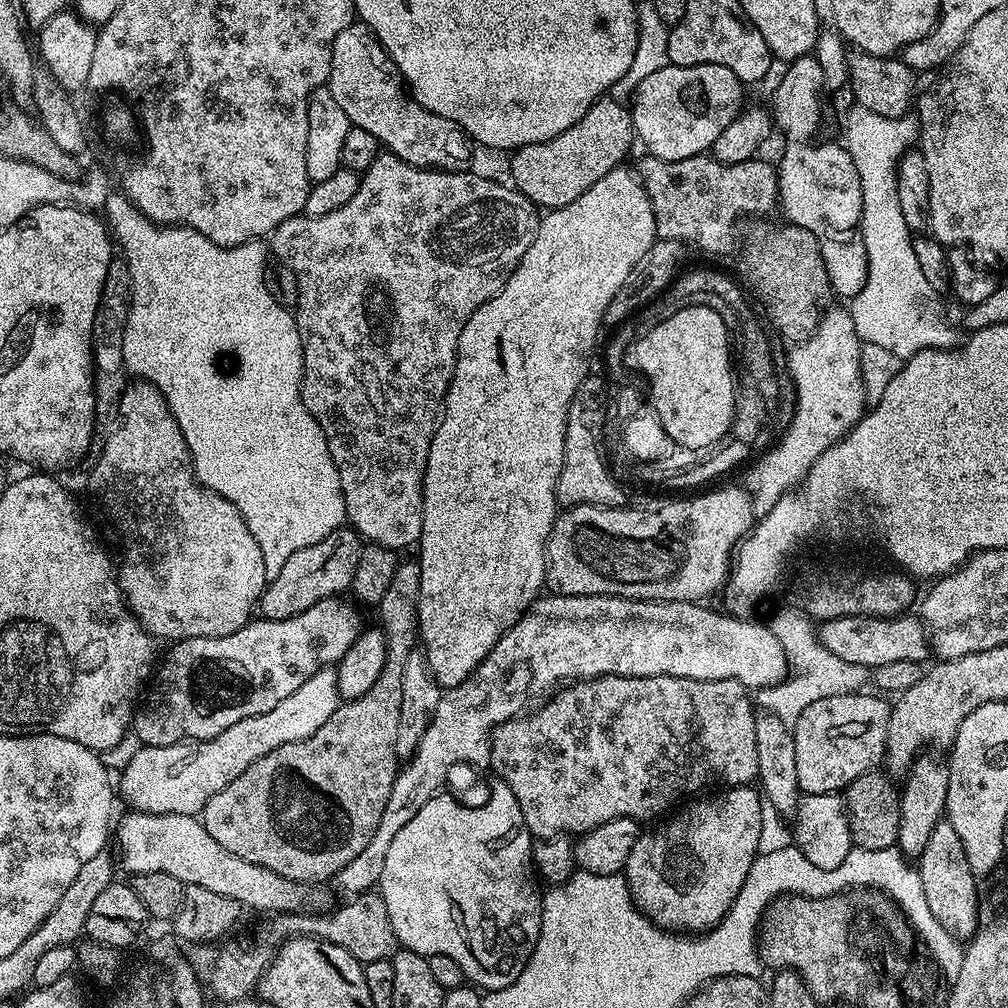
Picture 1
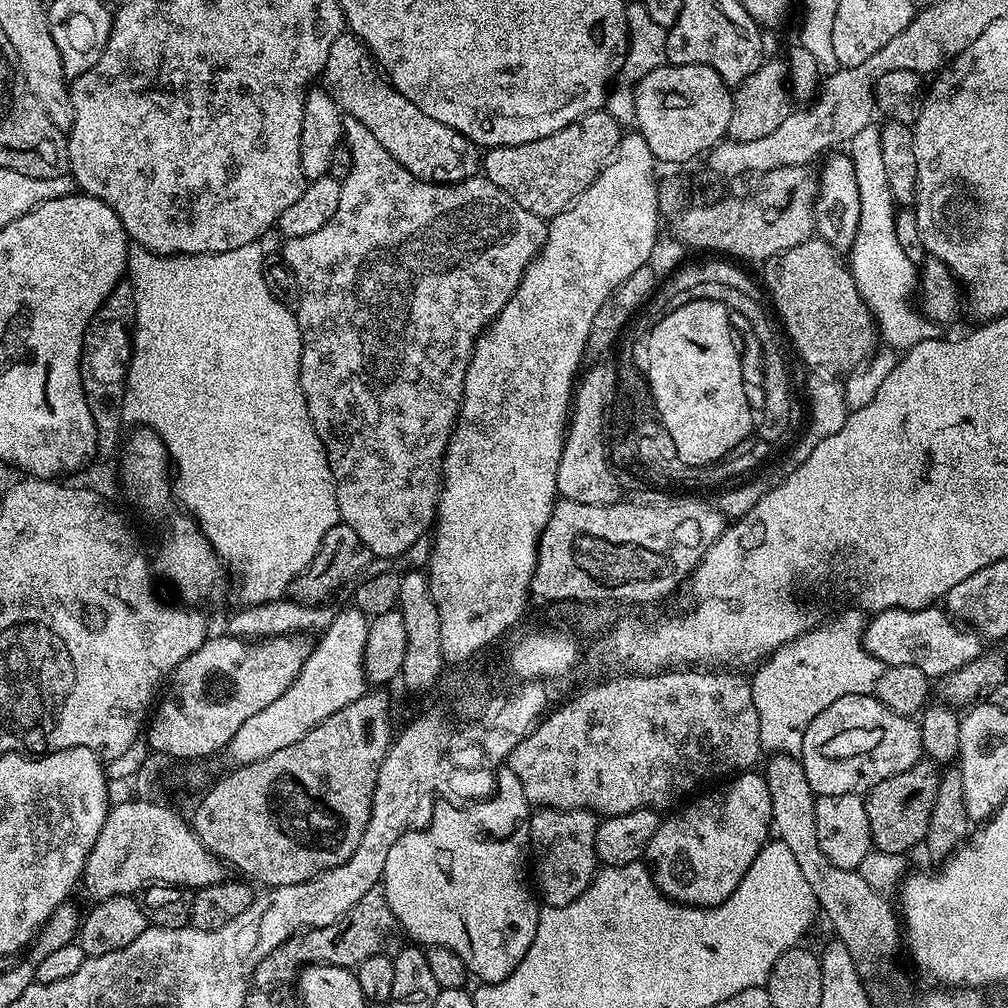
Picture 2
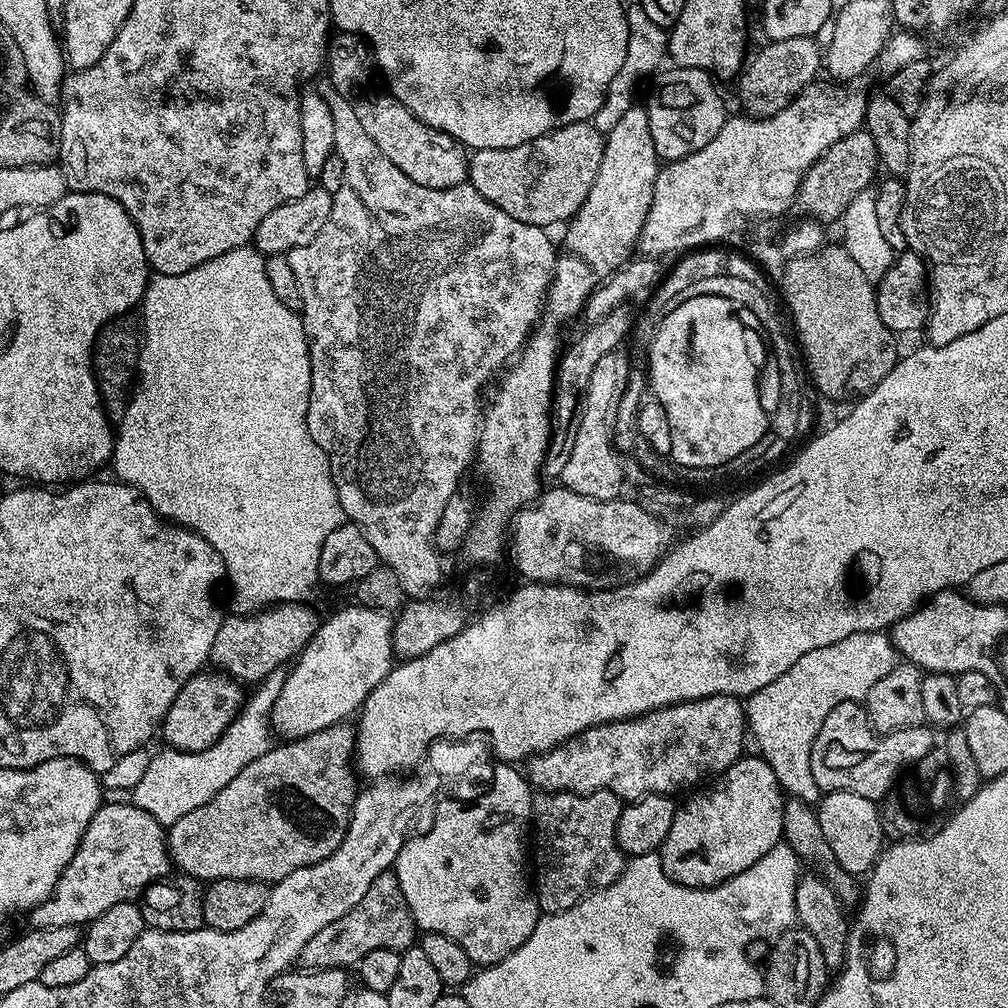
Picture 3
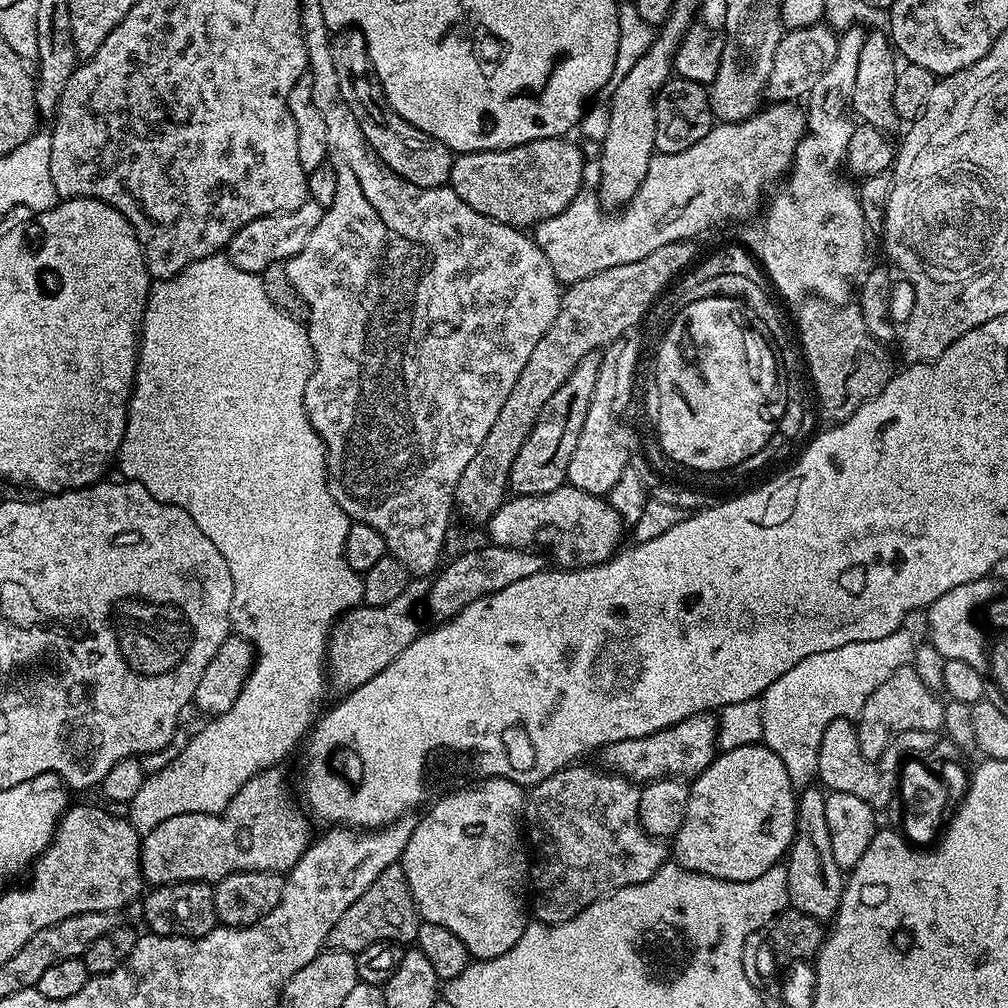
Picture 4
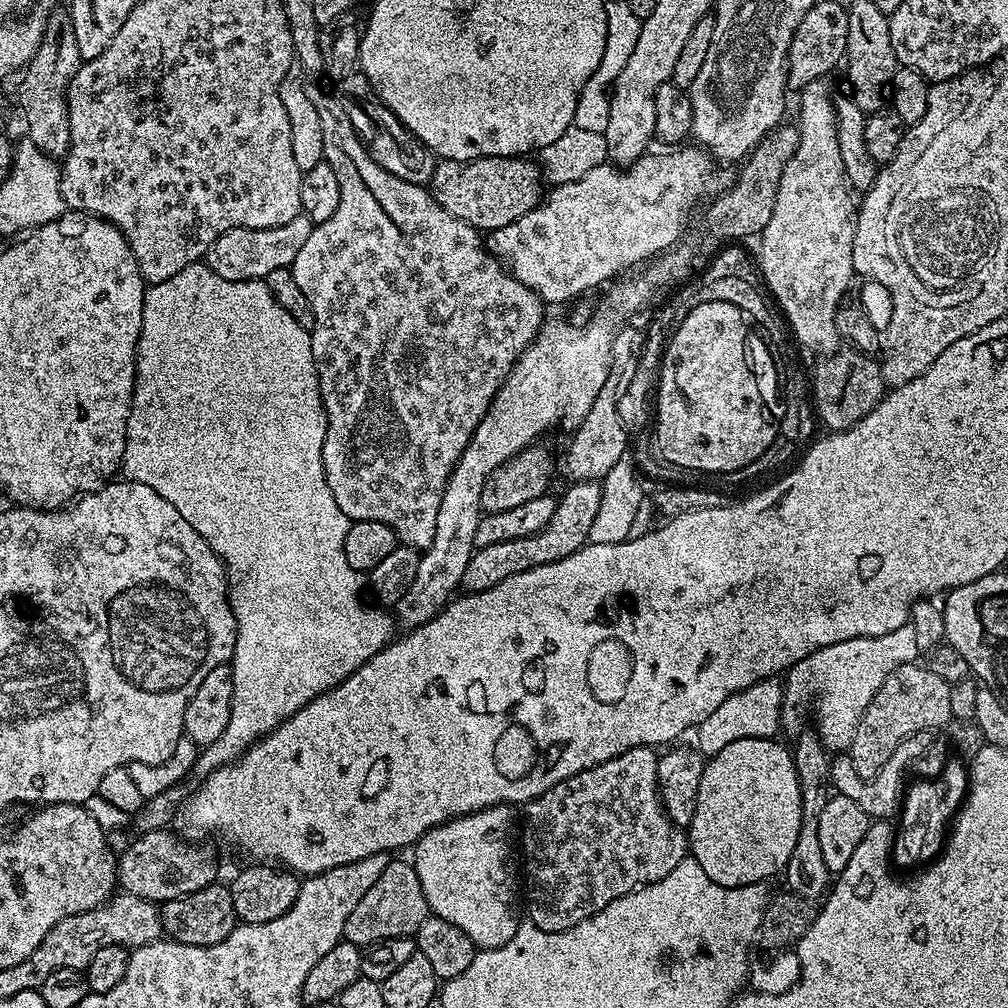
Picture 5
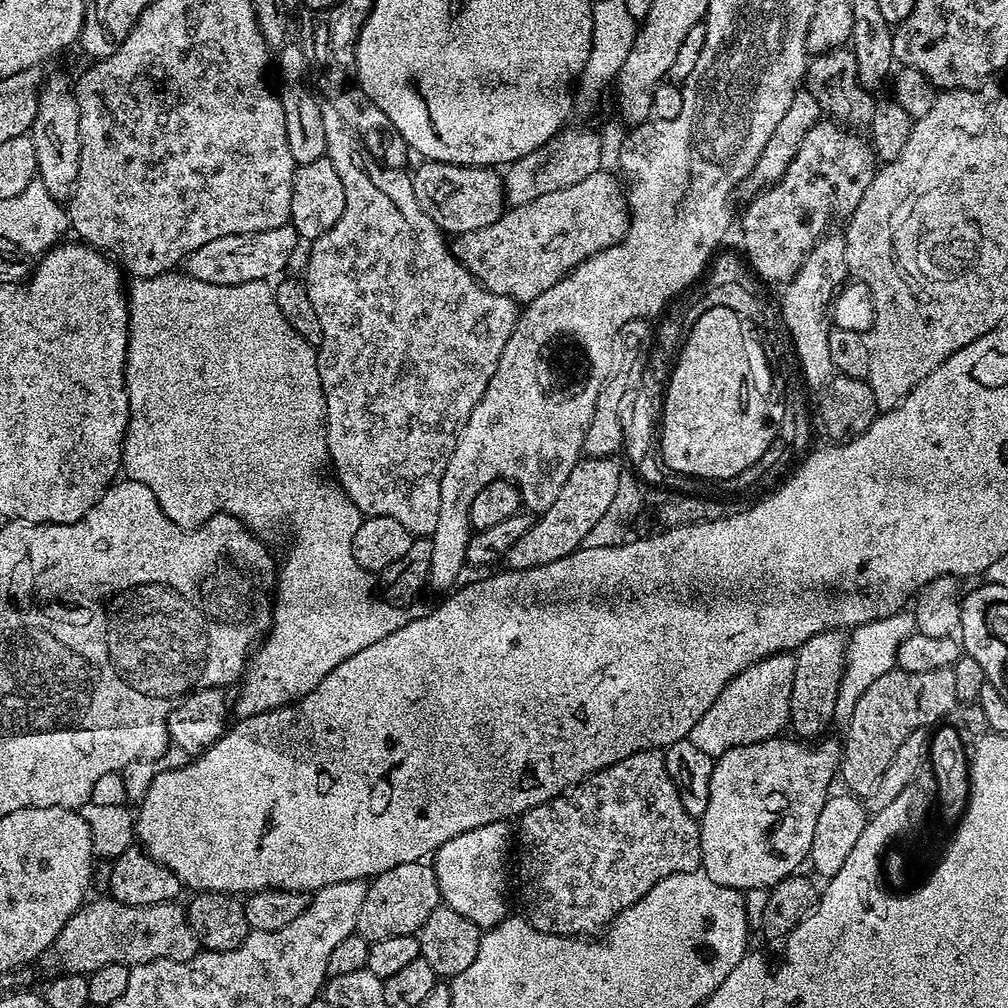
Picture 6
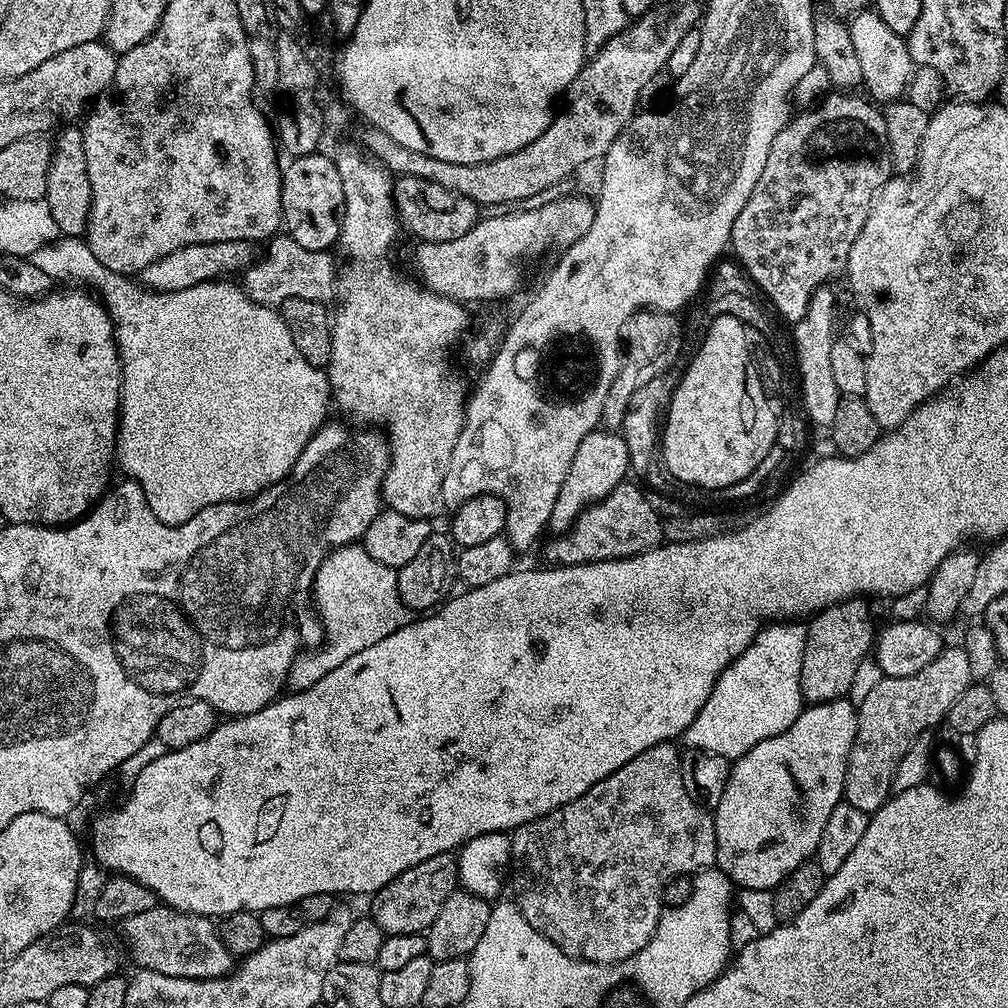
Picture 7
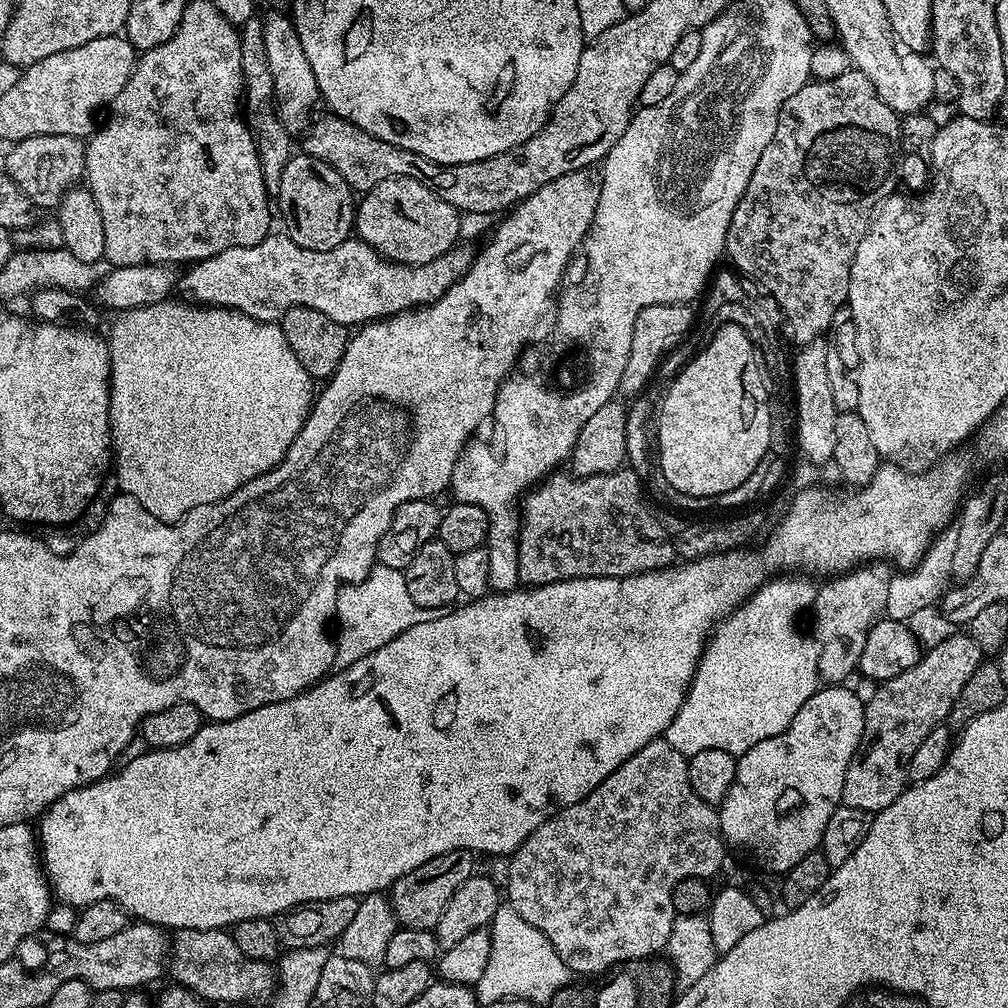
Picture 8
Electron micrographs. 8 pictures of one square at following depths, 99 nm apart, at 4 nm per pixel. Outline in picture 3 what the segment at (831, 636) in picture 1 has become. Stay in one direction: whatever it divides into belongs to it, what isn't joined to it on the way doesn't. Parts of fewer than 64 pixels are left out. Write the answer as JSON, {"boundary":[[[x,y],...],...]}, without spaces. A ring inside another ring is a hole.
{"boundary":[[[960,590],[939,592],[936,596],[925,600],[916,611],[911,612],[906,618],[902,618],[892,625],[890,637],[894,648],[907,663],[916,664],[925,673],[947,672],[949,674],[959,674],[964,672],[964,666],[972,664],[968,652],[974,646],[972,644],[974,638],[962,638],[962,624],[970,626],[974,630],[974,610],[972,610],[972,607],[976,603],[977,601],[973,597]]]}

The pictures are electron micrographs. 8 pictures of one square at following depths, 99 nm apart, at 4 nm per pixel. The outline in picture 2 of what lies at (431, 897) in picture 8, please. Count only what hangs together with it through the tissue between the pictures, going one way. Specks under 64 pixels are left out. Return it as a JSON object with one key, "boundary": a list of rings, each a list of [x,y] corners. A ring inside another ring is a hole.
{"boundary":[[[377,886],[366,890],[366,894],[362,894],[360,901],[338,922],[328,924],[325,928],[309,928],[297,932],[295,936],[279,944],[256,967],[254,980],[255,983],[260,983],[257,984],[260,986],[267,985],[268,979],[288,986],[297,979],[300,969],[311,963],[342,966],[355,970],[362,962],[366,962],[366,958],[374,954],[392,956],[405,947],[405,944],[406,940],[402,935],[398,918],[394,918],[394,910],[390,910],[390,902],[386,898],[383,887]]]}

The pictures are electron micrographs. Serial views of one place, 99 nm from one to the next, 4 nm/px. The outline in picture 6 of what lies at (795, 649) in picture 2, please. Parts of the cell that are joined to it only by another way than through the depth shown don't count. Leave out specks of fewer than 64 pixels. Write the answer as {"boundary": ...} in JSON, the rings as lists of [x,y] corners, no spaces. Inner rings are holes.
{"boundary":[[[901,610],[888,618],[875,619],[874,622],[860,624],[851,629],[845,652],[844,674],[839,686],[838,701],[835,702],[834,718],[837,721],[846,722],[867,687],[895,667],[898,646],[911,636],[915,629],[916,623],[910,610]]]}

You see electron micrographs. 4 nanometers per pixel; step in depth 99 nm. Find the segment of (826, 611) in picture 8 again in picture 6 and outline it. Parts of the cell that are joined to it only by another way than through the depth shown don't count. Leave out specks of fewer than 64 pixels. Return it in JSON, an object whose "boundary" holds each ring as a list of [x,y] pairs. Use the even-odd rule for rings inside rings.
{"boundary":[[[843,631],[823,632],[814,634],[814,638],[806,638],[800,648],[795,649],[794,655],[794,686],[790,686],[790,714],[788,722],[793,737],[804,742],[815,742],[825,735],[828,723],[833,723],[835,702],[838,701],[839,686],[842,682],[845,668],[845,652],[848,640]]]}

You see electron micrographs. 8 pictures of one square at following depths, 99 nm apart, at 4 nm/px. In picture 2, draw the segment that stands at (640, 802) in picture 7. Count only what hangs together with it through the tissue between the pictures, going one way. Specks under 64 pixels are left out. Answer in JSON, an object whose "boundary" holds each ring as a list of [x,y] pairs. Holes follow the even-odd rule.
{"boundary":[[[536,808],[531,813],[530,860],[534,865],[534,888],[547,907],[557,908],[574,902],[596,877],[596,826],[598,816],[588,809],[562,810],[561,808]]]}

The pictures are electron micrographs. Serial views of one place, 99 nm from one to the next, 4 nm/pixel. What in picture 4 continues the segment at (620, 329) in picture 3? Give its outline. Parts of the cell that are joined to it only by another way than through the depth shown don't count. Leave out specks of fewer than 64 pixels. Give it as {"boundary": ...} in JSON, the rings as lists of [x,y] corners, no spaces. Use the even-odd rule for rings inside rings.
{"boundary":[[[599,351],[586,354],[566,378],[565,384],[559,386],[546,406],[543,406],[527,442],[518,451],[518,456],[510,467],[508,487],[515,495],[550,494],[550,490],[558,490],[567,481],[570,458],[574,454],[574,446],[578,446],[578,434],[582,434],[582,422],[586,422],[590,398],[594,398],[594,382],[598,382],[599,365]]]}

